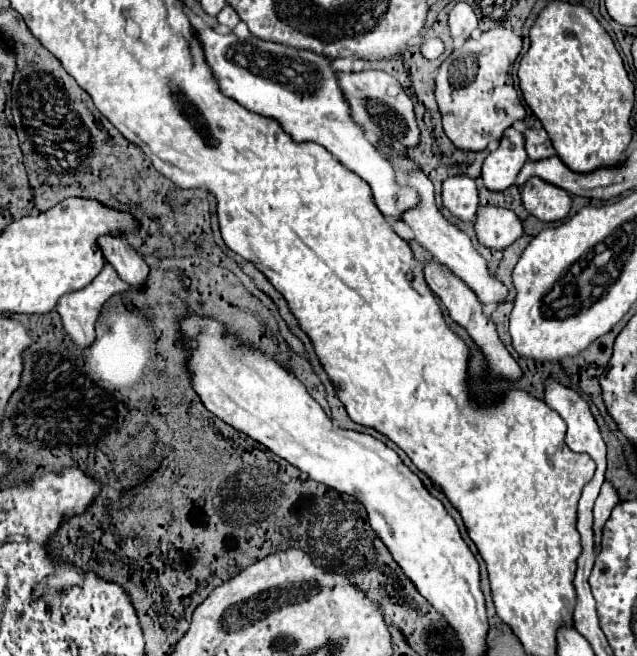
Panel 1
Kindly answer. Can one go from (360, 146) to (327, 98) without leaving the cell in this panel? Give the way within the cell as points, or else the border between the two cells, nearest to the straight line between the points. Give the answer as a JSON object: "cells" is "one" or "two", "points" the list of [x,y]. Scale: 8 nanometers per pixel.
{"cells":"one","points":[[347,123]]}

